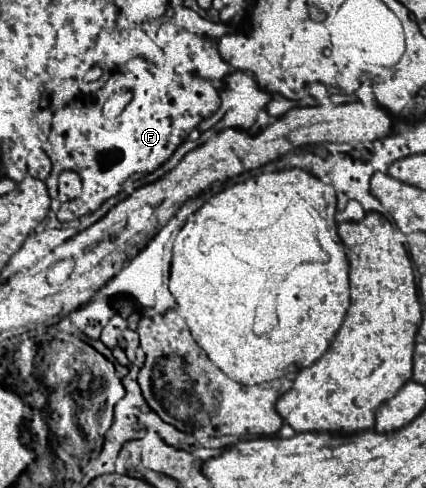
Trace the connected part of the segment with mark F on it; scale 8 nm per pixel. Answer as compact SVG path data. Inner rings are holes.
M147 21L143 23L143 29L163 49L167 59L163 67L151 65L143 59L131 59L125 65L125 71L112 73L104 86L95 95L85 99L85 103L81 99L75 99L53 115L53 131L49 133L45 145L45 155L53 163L53 175L71 169L83 179L83 195L79 199L63 203L57 211L57 219L61 223L69 223L75 217L99 209L103 201L125 191L135 177L157 169L171 157L175 147L187 139L191 129L195 129L203 119L213 115L221 105L219 91L213 83L225 77L229 65L219 57L217 41L197 37L185 29L179 29L173 21Z

